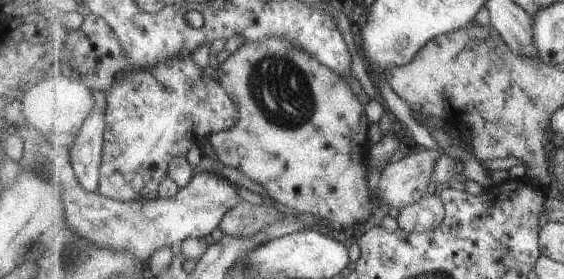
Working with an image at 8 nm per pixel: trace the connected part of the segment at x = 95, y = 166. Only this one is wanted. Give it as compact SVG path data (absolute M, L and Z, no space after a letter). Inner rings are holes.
M94 91L96 108L90 114L77 137L72 139L71 154L73 162L69 169L72 179L80 179L86 190L97 192L101 185L108 111L108 92Z

